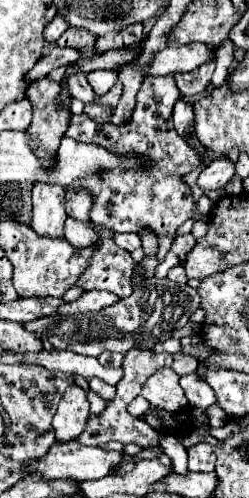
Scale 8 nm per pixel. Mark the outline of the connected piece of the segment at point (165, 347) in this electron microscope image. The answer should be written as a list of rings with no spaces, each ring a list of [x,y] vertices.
[[[173,337],[167,339],[166,341],[163,342],[158,342],[155,344],[153,347],[153,351],[156,353],[172,353],[175,354],[179,351],[181,351],[181,343],[179,340],[174,339]]]

